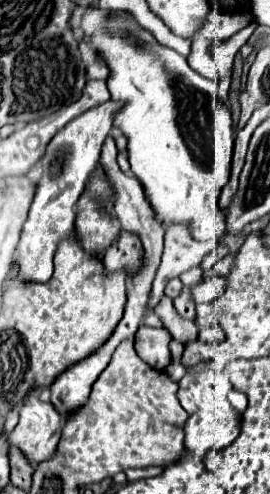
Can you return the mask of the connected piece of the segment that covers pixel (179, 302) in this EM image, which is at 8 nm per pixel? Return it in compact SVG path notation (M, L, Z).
M184 287L180 295L173 300L173 305L181 317L185 319L196 318L196 305L191 297L191 287Z

